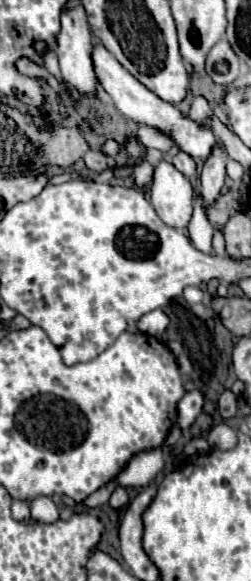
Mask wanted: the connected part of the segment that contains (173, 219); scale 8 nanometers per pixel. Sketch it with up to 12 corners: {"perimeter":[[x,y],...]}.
{"perimeter":[[169,160],[155,164],[147,192],[167,226],[185,228],[193,186]]}

